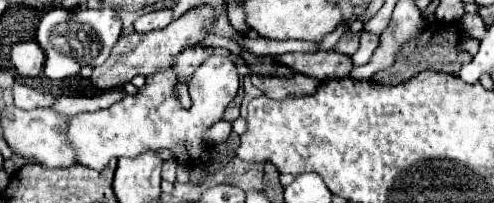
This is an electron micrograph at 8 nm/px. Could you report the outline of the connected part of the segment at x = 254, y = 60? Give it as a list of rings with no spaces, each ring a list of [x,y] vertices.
[[[242,47],[242,53],[246,55],[244,59],[248,61],[248,65],[251,65],[250,68],[253,73],[258,75],[284,75],[284,77],[291,77],[292,70],[288,69],[288,67],[284,67],[282,63],[278,63],[274,57],[270,57],[270,55],[266,55],[266,57],[258,57],[258,55],[254,55],[254,53],[250,53],[250,51],[246,51],[244,47]]]

